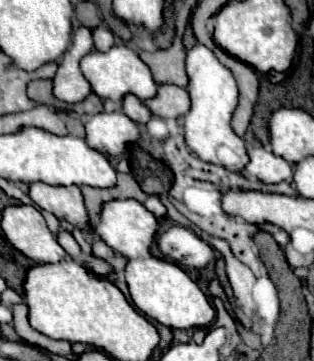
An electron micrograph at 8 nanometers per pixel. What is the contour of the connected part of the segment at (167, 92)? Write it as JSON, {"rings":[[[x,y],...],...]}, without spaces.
{"rings":[[[161,85],[157,89],[157,95],[147,99],[145,105],[157,117],[179,119],[189,111],[189,93],[177,85]]]}

